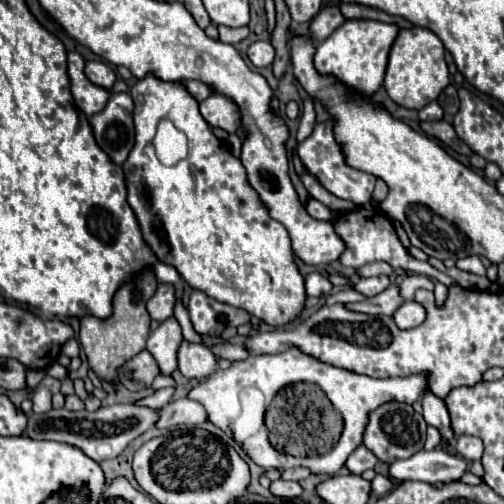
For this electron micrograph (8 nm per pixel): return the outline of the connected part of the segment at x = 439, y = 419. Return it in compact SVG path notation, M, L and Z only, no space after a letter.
M425 390L423 398L421 398L421 406L423 406L425 422L439 428L443 434L443 440L451 440L453 430L449 428L449 412L445 408L445 402L441 398L437 398L435 394L429 394L429 390Z

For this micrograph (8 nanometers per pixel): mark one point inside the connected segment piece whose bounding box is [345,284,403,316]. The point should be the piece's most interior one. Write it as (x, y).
(388, 301)

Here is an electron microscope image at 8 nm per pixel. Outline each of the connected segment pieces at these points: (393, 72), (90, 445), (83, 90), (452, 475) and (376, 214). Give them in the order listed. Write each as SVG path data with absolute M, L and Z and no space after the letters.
M403 28L393 42L389 52L389 64L385 72L385 90L387 94L405 108L421 110L450 84L449 70L445 61L443 42L427 28Z
M115 404L99 408L97 412L87 412L87 410L69 412L65 408L59 408L59 410L49 410L45 414L31 414L25 434L35 440L55 440L71 444L83 450L95 462L101 462L105 458L117 458L137 436L147 432L151 426L155 426L157 418L159 410L149 410L137 404Z
M69 52L69 78L71 78L71 92L75 98L75 104L81 112L87 116L93 116L105 108L105 102L109 100L109 90L91 84L83 74L85 60L77 52Z
M441 448L435 450L419 450L411 458L393 460L389 464L389 478L397 482L405 480L421 480L429 484L449 484L461 478L467 470L467 460L459 454L451 456Z
M355 208L353 212L341 212L333 220L333 228L337 230L337 234L341 234L341 240L345 242L345 250L343 250L341 258L339 258L339 262L343 266L359 268L363 264L383 260L383 262L389 262L393 268L407 268L407 270L411 270L415 274L427 274L428 277L435 278L447 287L455 283L451 277L439 271L428 262L419 262L419 260L411 258L409 252L401 246L389 216L385 212L381 212L379 208Z

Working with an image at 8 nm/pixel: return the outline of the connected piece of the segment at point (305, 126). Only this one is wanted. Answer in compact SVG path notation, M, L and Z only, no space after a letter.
M309 98L305 99L303 101L303 113L301 115L301 120L296 136L298 142L302 142L311 134L315 126L315 119L316 114L313 101Z

